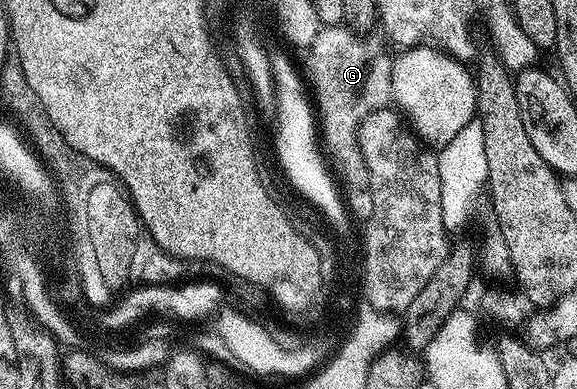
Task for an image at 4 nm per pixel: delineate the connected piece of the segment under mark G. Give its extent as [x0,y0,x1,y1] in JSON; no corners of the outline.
[303,24,393,220]

